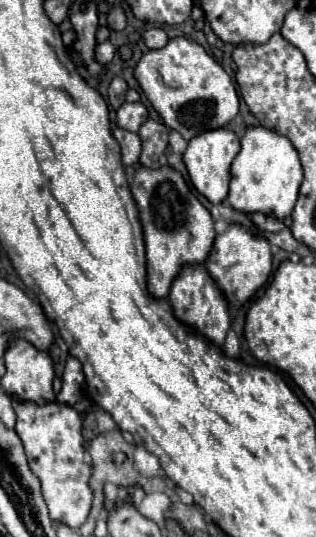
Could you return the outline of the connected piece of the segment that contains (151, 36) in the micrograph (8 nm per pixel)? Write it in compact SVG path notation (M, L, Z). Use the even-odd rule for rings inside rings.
M148 28L144 34L142 34L142 38L144 38L144 44L148 46L148 48L164 48L166 44L168 44L168 34L162 30L162 28Z

